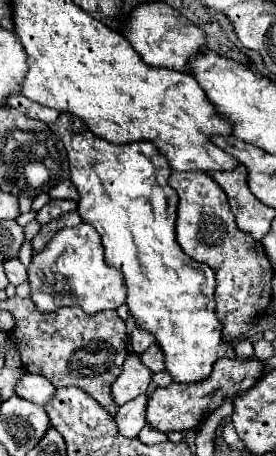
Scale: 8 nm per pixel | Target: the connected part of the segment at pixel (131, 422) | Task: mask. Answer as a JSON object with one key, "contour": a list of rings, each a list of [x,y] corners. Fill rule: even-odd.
{"contour":[[[146,394],[130,400],[128,404],[120,406],[114,420],[118,424],[118,430],[122,436],[126,438],[136,438],[138,432],[146,426],[146,418],[144,418],[144,410],[146,410]]]}

